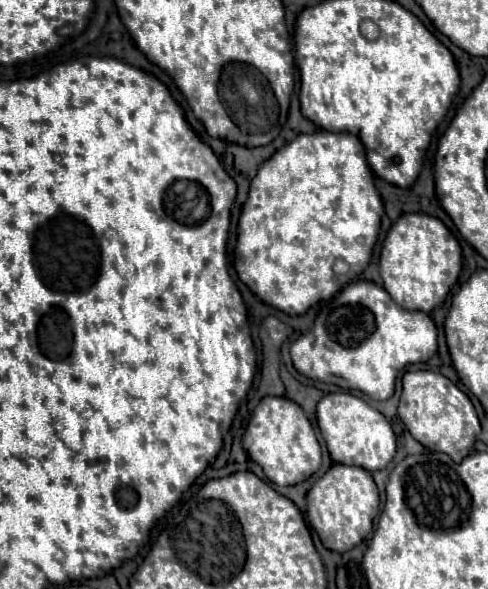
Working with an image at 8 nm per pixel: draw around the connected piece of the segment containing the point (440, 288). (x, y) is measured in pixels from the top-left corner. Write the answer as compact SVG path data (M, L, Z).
M405 213L393 223L383 241L379 273L385 291L399 307L407 311L431 313L445 301L447 293L459 279L461 247L437 217Z

